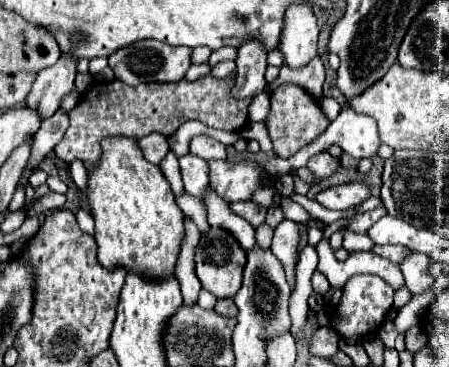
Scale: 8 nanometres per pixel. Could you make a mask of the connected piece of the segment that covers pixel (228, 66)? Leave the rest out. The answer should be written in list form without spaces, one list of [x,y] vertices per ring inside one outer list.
[[[222,61],[222,63],[218,63],[218,65],[212,69],[212,75],[218,77],[218,79],[226,79],[226,77],[230,77],[234,71],[236,71],[236,63],[234,63],[234,61]]]

